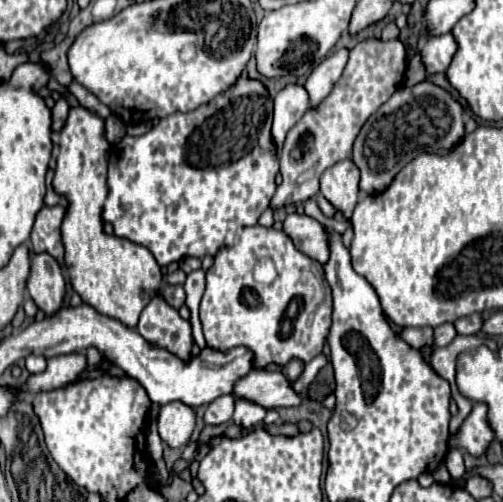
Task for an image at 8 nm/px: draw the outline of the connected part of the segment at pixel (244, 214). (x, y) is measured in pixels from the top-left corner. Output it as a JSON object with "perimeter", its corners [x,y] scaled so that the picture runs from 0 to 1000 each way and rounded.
{"perimeter":[[[473,155],[473,163],[461,175],[433,187],[421,203],[402,207],[394,219],[382,219],[374,227],[338,227],[338,231],[322,235],[314,251],[306,251],[298,263],[290,263],[282,271],[247,271],[239,283],[231,283],[223,291],[223,307],[219,307],[219,331],[215,331],[219,386],[215,386],[207,426],[203,426],[207,438],[227,450],[231,470],[250,474],[266,486],[290,490],[306,506],[306,514],[318,530],[334,530],[338,522],[362,518],[366,510],[390,510],[390,514],[402,514],[410,506],[429,510],[429,502],[437,494],[465,486],[465,478],[473,470],[473,454],[513,446],[517,426],[533,414],[537,394],[545,390],[545,378],[549,378],[545,359],[553,347],[553,311],[545,307],[545,291],[537,291],[537,243],[541,243],[541,195],[533,191],[525,167],[517,159]]]}

